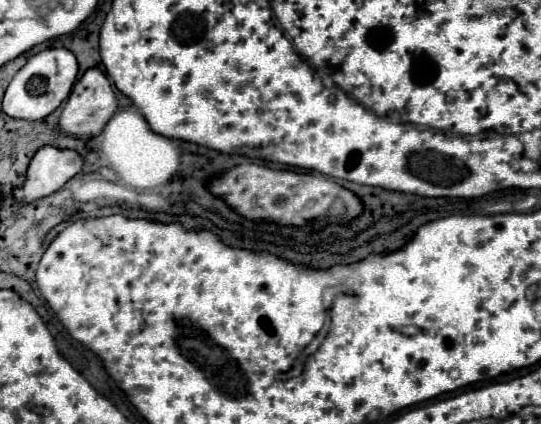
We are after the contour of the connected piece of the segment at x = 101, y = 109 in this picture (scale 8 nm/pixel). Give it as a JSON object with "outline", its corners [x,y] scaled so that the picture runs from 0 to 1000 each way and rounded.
{"outline":[[[172,158],[172,163],[161,163],[157,177],[135,200],[128,238],[116,252],[116,267],[109,276],[109,300],[124,318],[150,318],[150,328],[168,328],[187,314],[187,304],[209,276],[213,262],[216,262],[216,229],[205,210],[205,196],[194,182],[194,172]]]}

